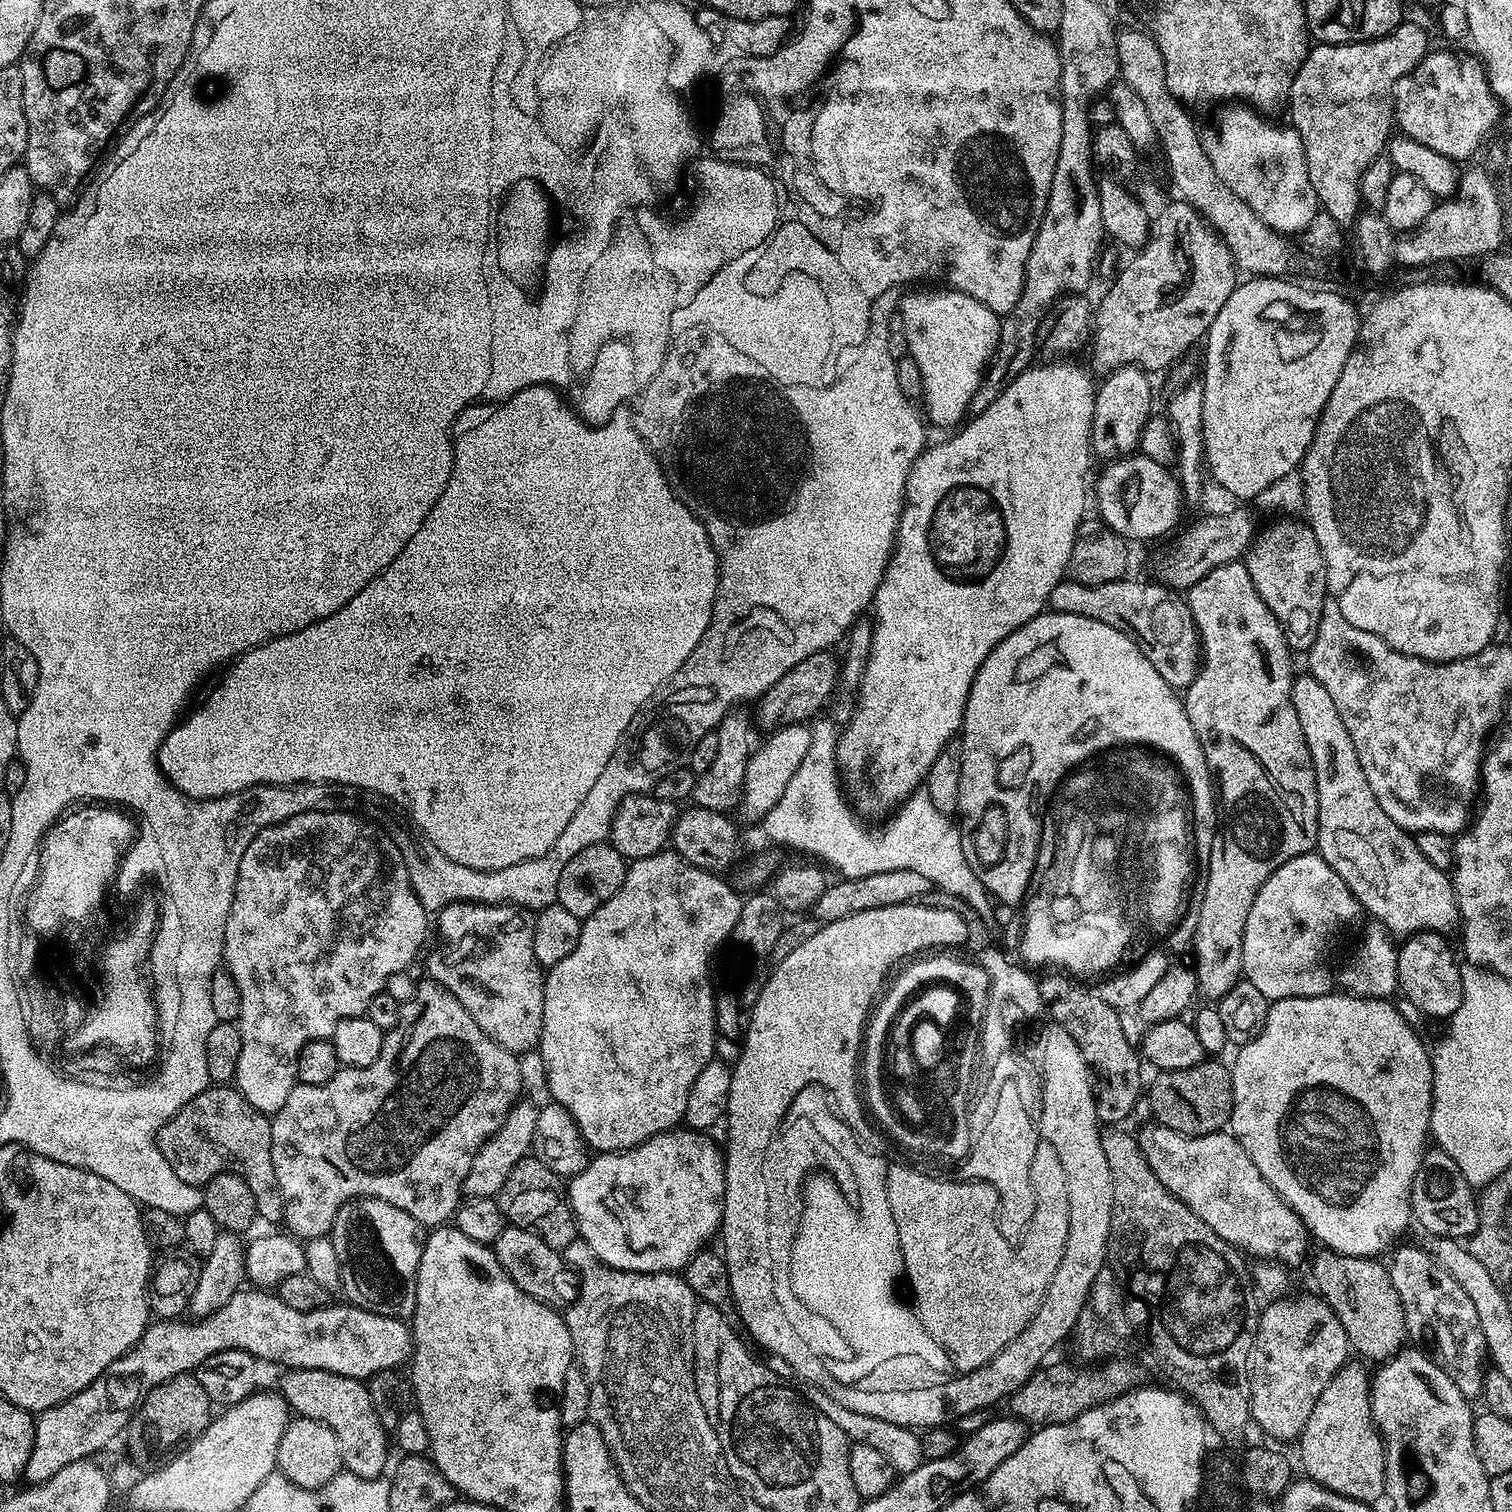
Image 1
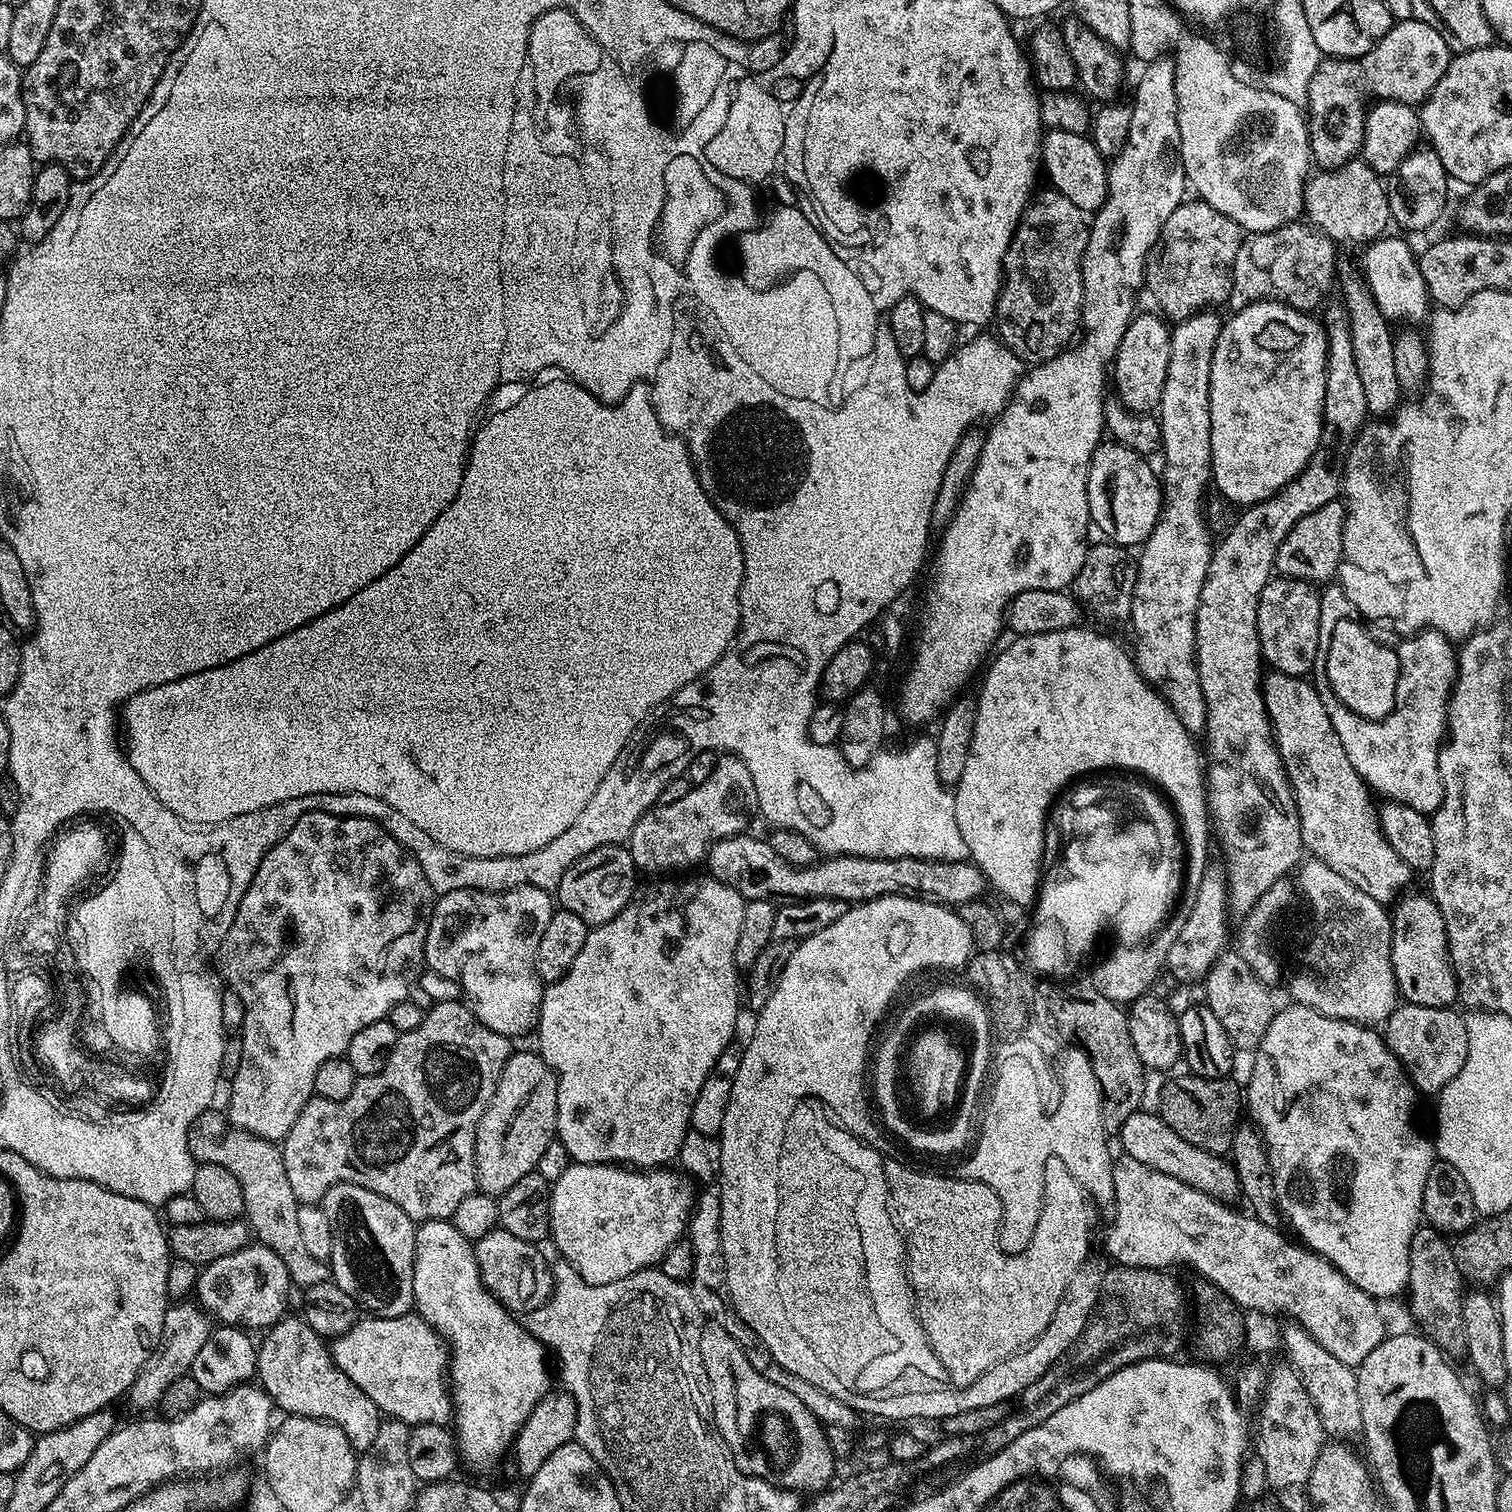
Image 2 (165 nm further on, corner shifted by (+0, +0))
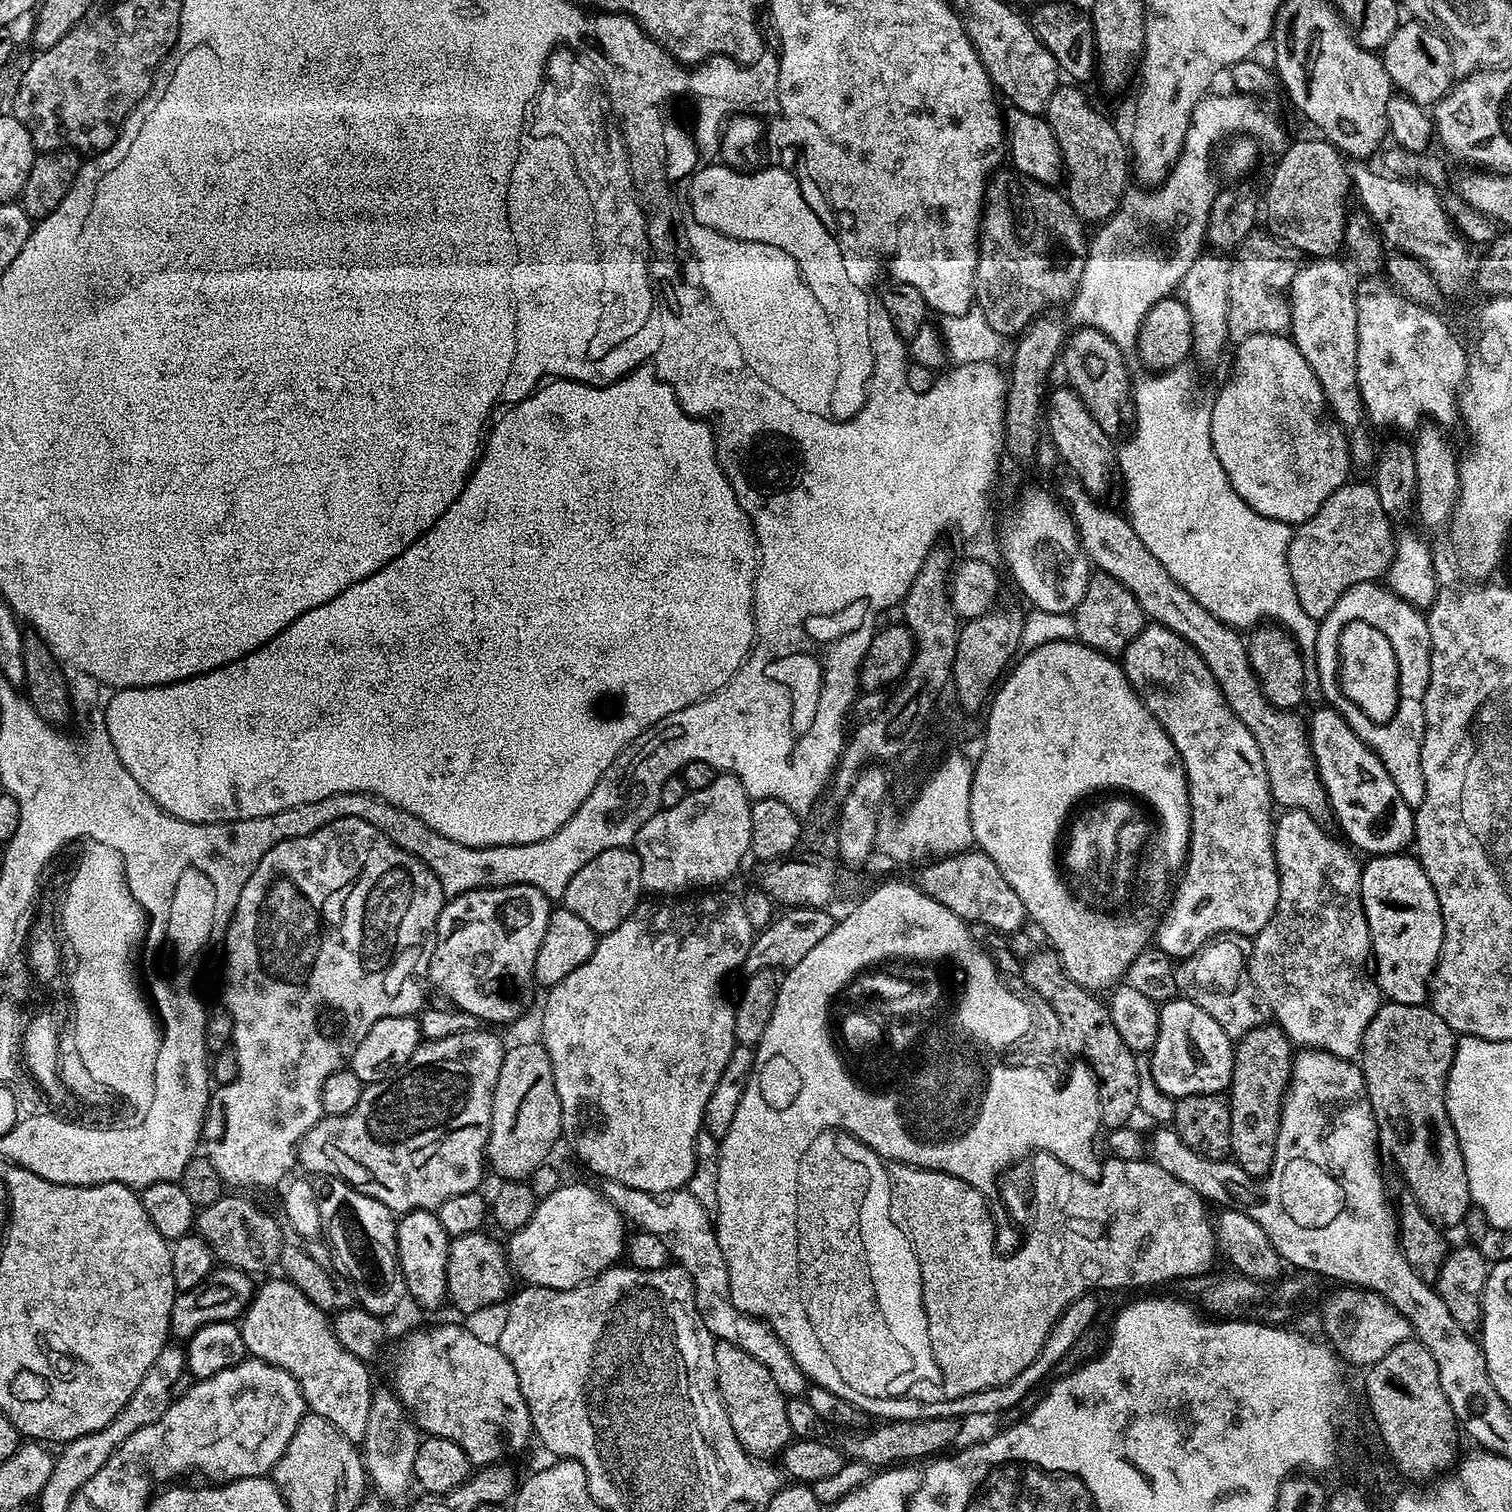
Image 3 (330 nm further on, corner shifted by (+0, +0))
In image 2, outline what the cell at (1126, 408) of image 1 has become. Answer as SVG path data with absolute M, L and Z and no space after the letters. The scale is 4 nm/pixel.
M1140 310L1133 315L1126 334L1122 334L1122 342L1118 346L1114 361L1115 395L1131 412L1145 414L1155 413L1160 407L1162 386L1166 386L1166 366L1170 366L1172 337L1169 321L1163 315L1152 312Z

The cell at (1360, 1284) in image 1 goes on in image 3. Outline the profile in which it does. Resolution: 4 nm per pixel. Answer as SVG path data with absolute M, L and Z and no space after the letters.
M1269 1022L1235 1041L1230 1085L1231 1159L1253 1178L1264 1178L1272 1169L1280 1133L1280 1108L1292 1077L1294 1045L1279 1024Z

